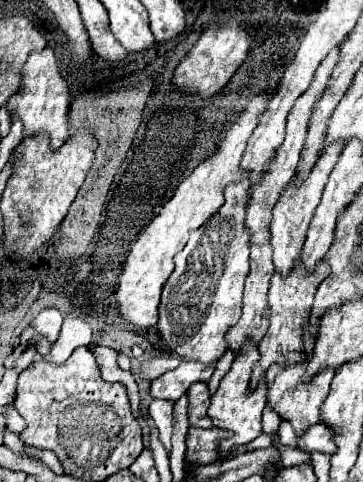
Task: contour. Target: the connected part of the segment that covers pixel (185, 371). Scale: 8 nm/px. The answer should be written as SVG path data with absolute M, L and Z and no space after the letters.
M184 361L176 369L166 371L158 379L154 379L150 393L152 397L158 397L158 399L178 401L180 395L184 395L192 383L196 381L208 383L216 369L216 363L218 361L214 361L212 365L204 365L198 361Z

